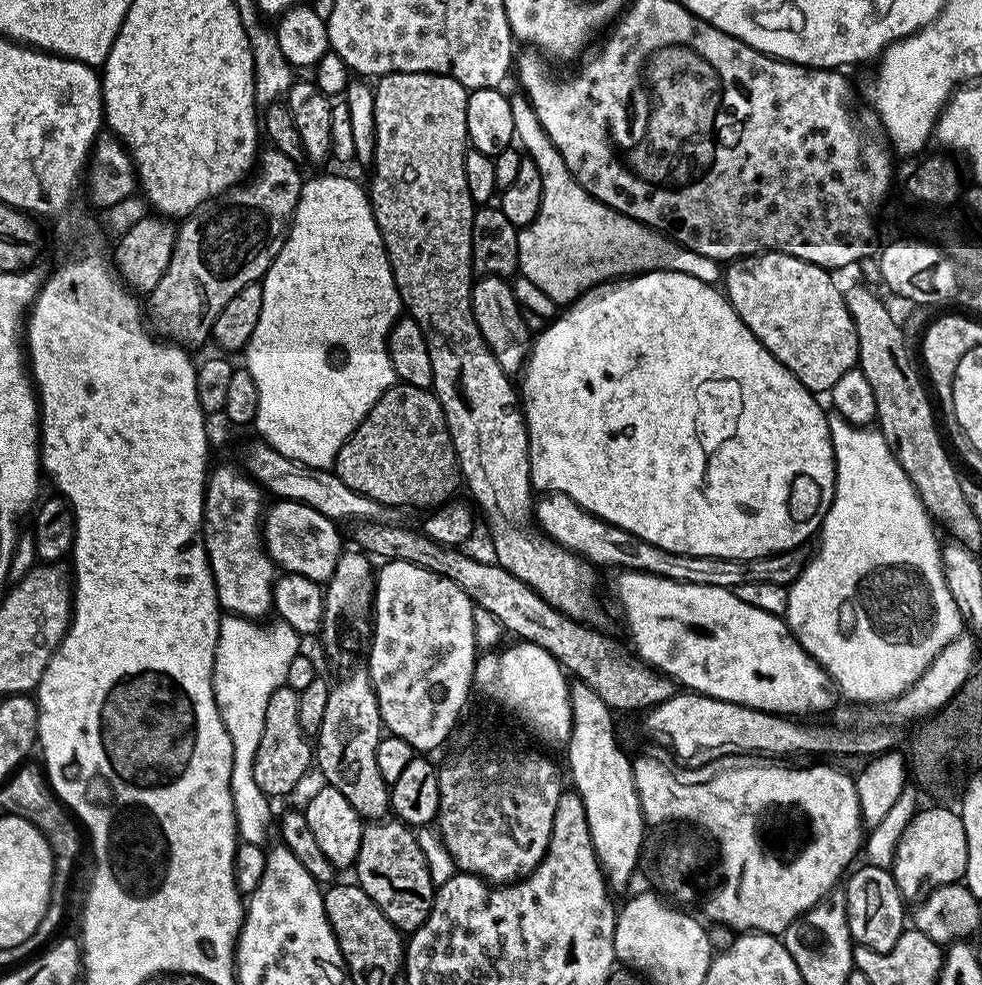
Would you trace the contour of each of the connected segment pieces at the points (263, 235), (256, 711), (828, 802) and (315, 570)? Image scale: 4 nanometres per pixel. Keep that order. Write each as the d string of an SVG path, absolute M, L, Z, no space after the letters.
M265 147L259 153L258 167L251 178L220 196L213 196L201 208L195 208L190 215L183 217L176 234L170 266L166 266L162 282L158 282L158 286L147 297L148 304L146 300L147 315L154 328L156 323L155 331L161 337L189 350L195 350L199 344L209 343L214 322L218 314L222 314L222 306L226 306L226 302L230 302L230 298L234 298L242 286L263 281L268 267L286 242L288 229L292 226L292 215L296 213L302 183L302 175L296 168L299 168L297 161L286 158L282 150Z
M231 614L221 615L220 629L218 630L218 638L216 639L216 657L214 658L214 666L212 667L212 689L214 690L214 698L216 699L216 705L220 711L222 722L226 726L226 734L230 734L230 742L232 743L230 792L234 798L234 818L237 821L236 830L237 833L240 834L258 827L264 818L264 803L266 803L266 797L264 793L260 791L258 782L254 782L254 758L256 757L256 751L258 750L258 742L262 742L262 726L266 726L266 702L270 702L270 694L274 694L274 690L285 687L286 673L290 671L290 662L294 662L294 658L301 655L302 652L302 648L300 648L300 644L302 644L302 638L288 624L285 624L283 622L275 622L276 624L264 623L268 622L248 620L245 618L245 616L233 616Z
M640 756L632 760L632 773L640 809L649 825L685 820L705 828L716 839L724 859L724 885L705 902L705 914L716 924L737 928L735 931L740 934L753 932L779 937L798 917L829 895L840 875L842 880L853 867L852 859L856 851L861 851L866 829L860 817L856 782L847 771L839 767L779 768L776 762L760 763L764 764L724 768L709 780L691 784L679 780L662 761Z
M276 500L267 505L262 517L262 535L264 549L272 563L284 572L302 574L317 582L327 582L334 574L334 566L338 566L338 558L342 551L340 532L337 521L318 514L318 510L310 510L302 502L293 500Z

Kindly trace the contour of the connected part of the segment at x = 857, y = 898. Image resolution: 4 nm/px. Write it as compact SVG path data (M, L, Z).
M869 862L863 866L864 868L860 869L857 867L847 877L848 889L843 889L842 892L844 905L848 911L848 929L853 941L859 947L869 948L875 952L889 952L894 950L894 942L898 942L898 938L906 930L906 923L904 924L906 901L900 895L889 869L879 868Z

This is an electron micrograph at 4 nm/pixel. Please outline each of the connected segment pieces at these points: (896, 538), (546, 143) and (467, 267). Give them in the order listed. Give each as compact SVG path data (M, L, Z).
M833 411L828 416L828 429L832 439L832 452L836 455L836 489L832 505L828 507L828 513L820 524L818 541L820 545L816 548L813 556L807 557L804 569L798 574L798 578L788 588L788 611L786 619L788 629L796 636L796 640L804 647L806 654L810 654L824 668L824 673L832 679L835 691L841 697L848 700L857 700L863 706L880 704L883 700L894 698L905 692L909 686L934 662L934 658L943 648L956 636L965 631L964 615L958 610L958 602L950 595L950 588L946 586L946 574L944 563L940 557L942 551L941 541L936 541L934 521L929 516L906 470L898 466L886 438L872 426L859 426L850 424L842 418L842 414Z
M514 92L509 95L509 100L517 143L538 167L542 179L542 205L538 217L527 227L518 230L518 270L527 280L516 278L511 285L521 309L540 316L544 312L543 294L559 306L567 306L596 284L640 275L641 272L686 273L713 286L721 281L719 261L682 247L648 224L622 215L596 200L570 174L527 96Z
M391 72L388 75L377 79L374 86L374 118L375 118L375 152L372 163L374 178L368 182L369 200L374 214L375 224L382 234L384 248L387 251L387 258L391 264L392 273L396 279L396 288L400 292L400 303L406 309L407 315L421 327L422 334L425 336L425 344L429 348L430 365L433 370L433 382L431 391L436 393L438 402L444 411L446 426L450 430L450 438L454 442L456 451L456 461L460 467L463 487L468 487L470 495L476 499L475 507L482 508L488 515L488 524L492 527L492 548L496 551L494 556L495 563L501 564L514 578L522 578L526 586L530 586L550 606L554 606L559 612L566 613L570 618L583 621L584 615L592 616L596 612L596 572L597 569L589 564L583 556L576 556L570 550L566 550L561 544L556 544L549 536L545 536L539 530L531 532L528 529L528 520L534 516L534 489L530 478L530 458L528 457L528 427L524 421L524 410L518 395L518 388L515 383L510 381L509 373L498 366L490 346L482 338L478 330L478 322L474 322L472 313L472 285L474 283L474 273L472 270L472 230L473 214L476 203L470 197L469 186L466 183L465 154L469 151L468 131L466 130L466 102L468 101L469 89L466 89L457 79L450 78L448 75L435 75L432 72Z

